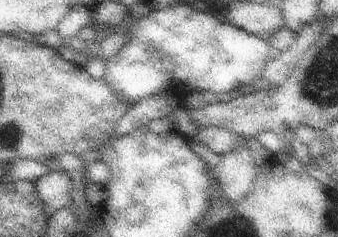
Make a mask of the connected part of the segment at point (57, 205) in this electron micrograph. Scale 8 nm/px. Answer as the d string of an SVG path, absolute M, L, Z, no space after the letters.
M62 171L62 173L48 173L46 177L38 179L36 189L40 193L40 201L42 201L42 213L44 217L50 221L52 215L56 215L58 211L66 211L72 209L72 181L70 181L70 171Z

